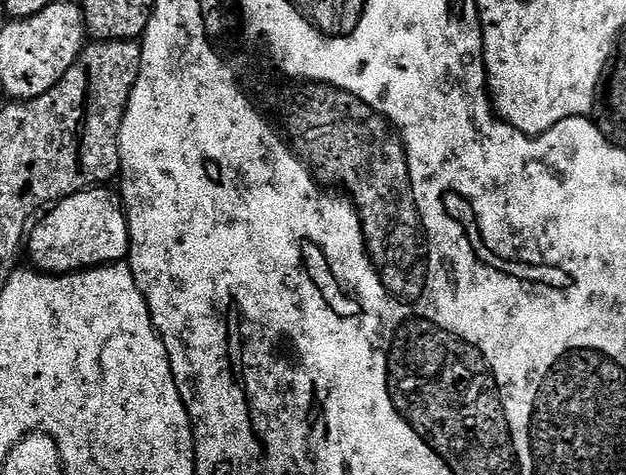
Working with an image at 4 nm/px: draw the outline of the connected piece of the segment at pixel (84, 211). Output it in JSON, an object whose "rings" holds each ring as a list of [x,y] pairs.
{"rings":[[[100,185],[92,187],[68,199],[61,199],[50,208],[51,212],[32,226],[29,238],[25,243],[25,251],[31,254],[31,259],[40,272],[52,276],[60,276],[76,271],[90,271],[92,267],[106,267],[109,263],[122,263],[128,258],[131,250],[131,238],[127,228],[127,214],[123,212],[122,198],[114,190]]]}

